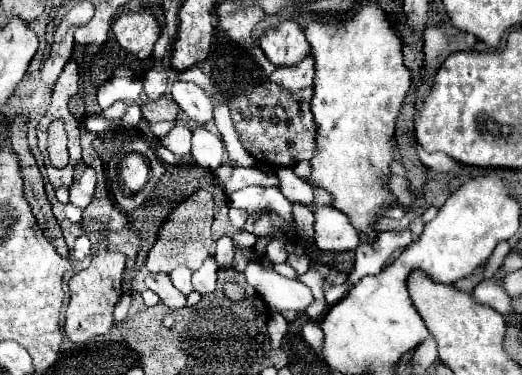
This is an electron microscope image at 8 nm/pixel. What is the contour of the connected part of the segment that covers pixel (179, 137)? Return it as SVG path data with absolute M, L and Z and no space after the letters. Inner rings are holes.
M175 124L169 134L165 134L161 138L161 144L175 154L175 158L185 158L191 154L191 130L181 126L181 124Z

